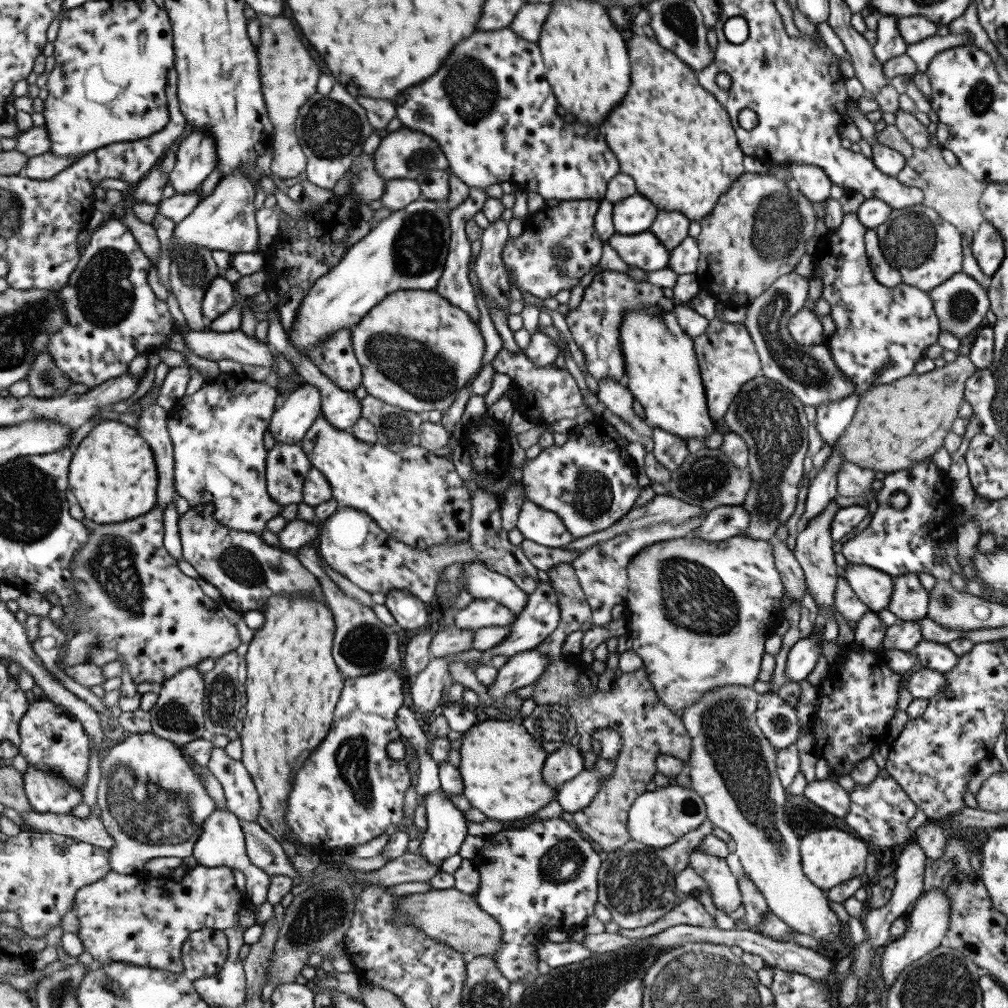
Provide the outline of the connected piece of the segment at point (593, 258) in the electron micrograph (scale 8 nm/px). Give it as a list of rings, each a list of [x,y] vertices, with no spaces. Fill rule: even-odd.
[[[560,201],[545,205],[540,211],[534,214],[528,214],[524,218],[524,230],[518,238],[508,238],[508,243],[502,251],[502,262],[506,268],[506,276],[509,278],[509,272],[515,274],[516,286],[523,292],[530,292],[538,298],[546,299],[555,297],[560,290],[572,290],[579,284],[580,279],[586,276],[600,262],[603,254],[603,244],[598,238],[596,230],[595,217],[599,210],[598,201]],[[555,246],[564,247],[566,255],[564,257],[554,257]]]

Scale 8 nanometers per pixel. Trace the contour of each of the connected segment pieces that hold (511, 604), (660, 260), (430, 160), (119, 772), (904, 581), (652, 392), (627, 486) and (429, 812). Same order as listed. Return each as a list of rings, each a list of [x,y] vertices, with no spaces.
[[[476,560],[470,562],[468,567],[463,567],[463,572],[460,579],[462,590],[470,592],[473,599],[491,598],[510,609],[516,618],[524,610],[529,594],[511,578],[490,570]]]
[[[650,231],[630,236],[614,232],[609,244],[630,268],[649,273],[670,266],[670,251]]]
[[[404,126],[389,132],[382,138],[373,155],[377,173],[387,181],[392,179],[414,180],[423,172],[446,170],[446,168],[449,168],[448,159],[434,138],[419,130],[412,130]]]
[[[144,732],[144,734],[131,734],[126,740],[123,740],[119,744],[116,744],[110,748],[108,756],[101,762],[101,781],[99,784],[99,790],[97,792],[97,805],[100,807],[100,820],[102,825],[108,831],[108,834],[114,838],[115,845],[109,850],[109,865],[113,871],[118,874],[134,874],[134,870],[142,868],[146,864],[146,861],[151,858],[158,857],[176,857],[186,858],[187,856],[193,856],[193,846],[202,834],[202,824],[212,813],[216,811],[216,801],[209,795],[205,784],[201,781],[201,778],[197,775],[197,772],[193,769],[193,766],[186,761],[186,758],[180,754],[178,750],[179,746],[170,742],[170,740],[164,740],[160,736],[150,732]]]
[[[906,573],[893,577],[893,593],[887,609],[899,620],[916,621],[927,616],[930,595],[918,575]]]
[[[659,306],[628,309],[620,325],[620,345],[623,346],[625,358],[625,381],[629,392],[642,404],[645,420],[670,434],[680,438],[707,438],[715,432],[715,423],[710,418],[707,407],[706,391],[701,379],[699,362],[694,342],[678,325],[672,310],[662,310]]]
[[[595,418],[583,426],[577,426],[568,434],[563,445],[552,445],[542,449],[535,458],[525,458],[520,482],[524,495],[540,508],[556,513],[576,539],[606,530],[629,513],[642,488],[634,473],[637,466],[626,451],[628,444],[618,427],[609,422]]]
[[[441,788],[428,791],[422,801],[428,826],[418,852],[428,862],[440,866],[443,860],[459,852],[468,834],[467,820]]]

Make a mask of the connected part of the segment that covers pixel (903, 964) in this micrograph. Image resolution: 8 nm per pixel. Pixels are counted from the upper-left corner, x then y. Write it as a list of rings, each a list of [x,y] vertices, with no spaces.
[[[944,889],[929,890],[913,903],[907,913],[908,930],[886,946],[884,954],[881,955],[882,974],[880,978],[886,984],[887,990],[910,963],[923,958],[944,943],[944,938],[949,930],[950,913],[951,902]]]

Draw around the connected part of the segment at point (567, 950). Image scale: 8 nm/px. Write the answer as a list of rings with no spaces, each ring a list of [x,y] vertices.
[[[544,938],[537,946],[537,954],[539,961],[546,962],[552,968],[558,968],[582,962],[594,956],[586,947],[582,942],[569,940],[556,944]]]

